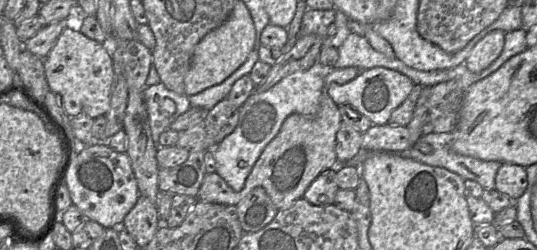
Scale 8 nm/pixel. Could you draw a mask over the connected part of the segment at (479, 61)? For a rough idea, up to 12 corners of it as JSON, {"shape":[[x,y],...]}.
{"shape":[[494,30],[471,50],[465,65],[480,73],[501,54],[505,32]]}

